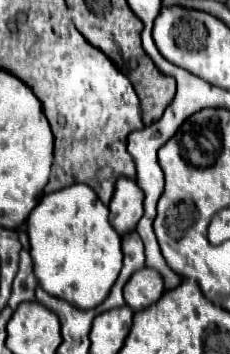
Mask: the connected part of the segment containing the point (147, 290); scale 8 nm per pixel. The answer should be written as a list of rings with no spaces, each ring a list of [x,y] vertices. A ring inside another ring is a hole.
[[[139,269],[133,273],[133,277],[127,281],[123,289],[125,303],[137,313],[139,309],[147,309],[147,305],[153,305],[159,301],[159,297],[165,293],[163,279],[155,269]]]

